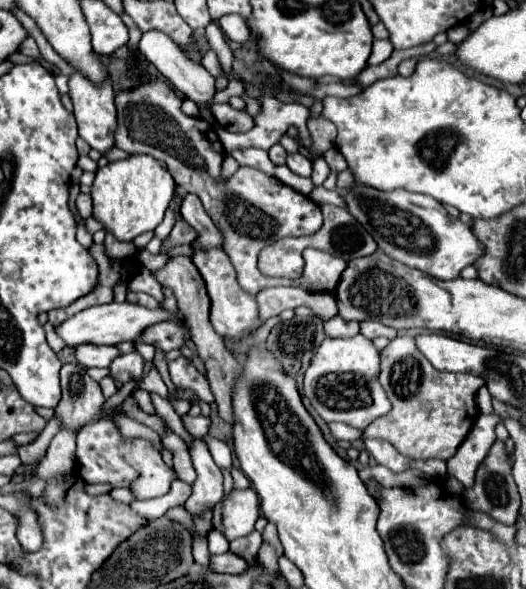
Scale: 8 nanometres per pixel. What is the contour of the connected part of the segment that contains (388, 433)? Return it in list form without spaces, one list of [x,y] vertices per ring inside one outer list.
[[[396,336],[384,350],[380,362],[380,384],[392,404],[392,410],[374,420],[362,438],[382,438],[410,458],[440,458],[448,460],[472,430],[478,418],[474,394],[484,380],[476,374],[448,374],[436,370],[418,350],[414,336]]]

